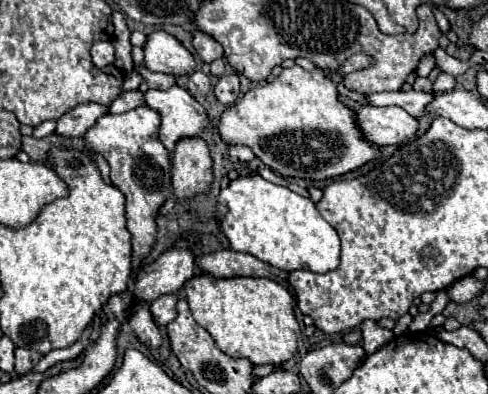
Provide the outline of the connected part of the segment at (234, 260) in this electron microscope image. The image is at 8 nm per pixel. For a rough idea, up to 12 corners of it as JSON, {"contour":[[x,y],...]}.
{"contour":[[233,249],[195,259],[201,273],[217,279],[267,277],[287,281],[287,273]]}

